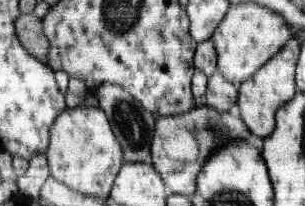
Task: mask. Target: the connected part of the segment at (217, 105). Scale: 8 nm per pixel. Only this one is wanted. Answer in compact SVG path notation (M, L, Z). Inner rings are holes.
M219 70L213 72L208 78L206 86L207 105L217 113L228 112L235 106L238 99L238 86L229 82Z

